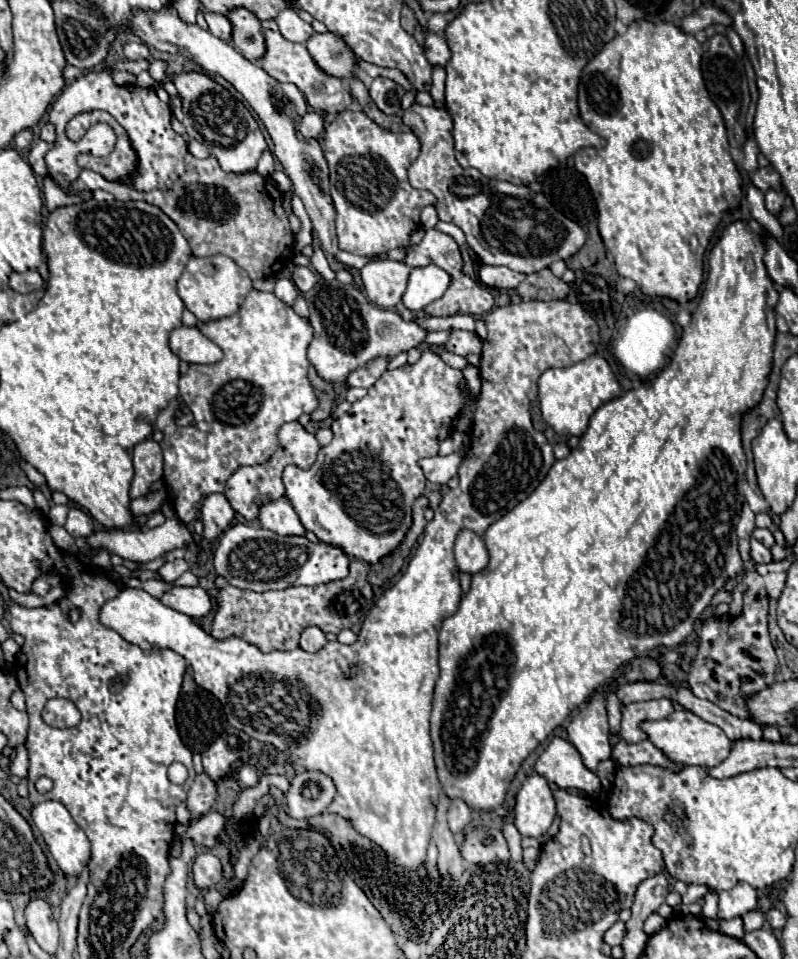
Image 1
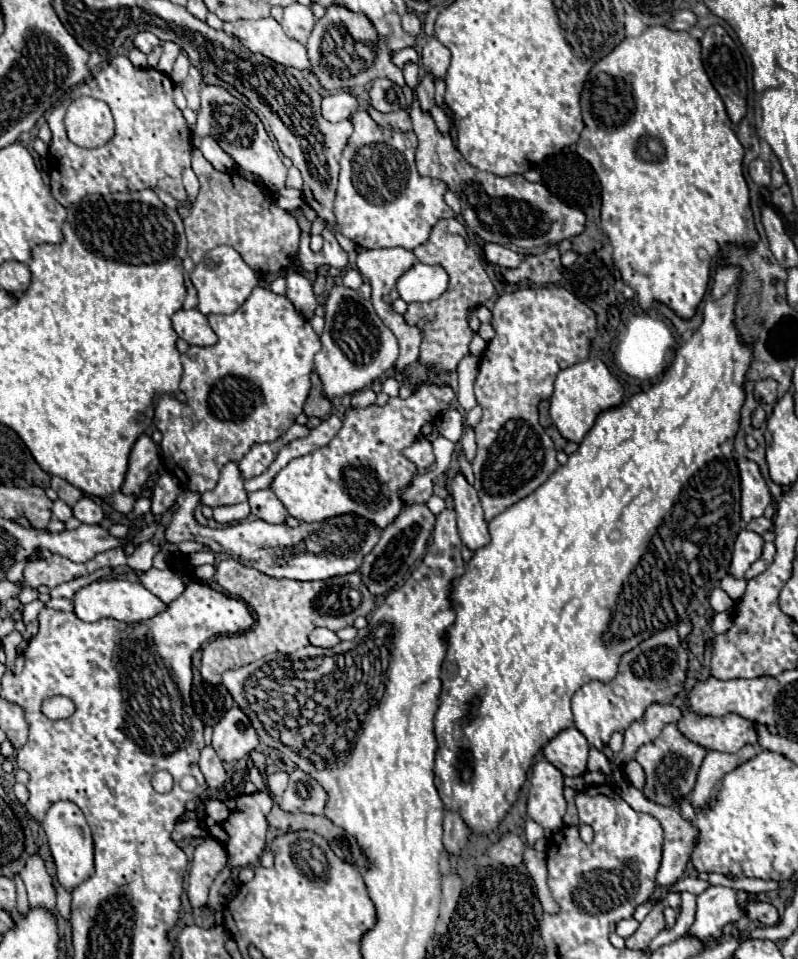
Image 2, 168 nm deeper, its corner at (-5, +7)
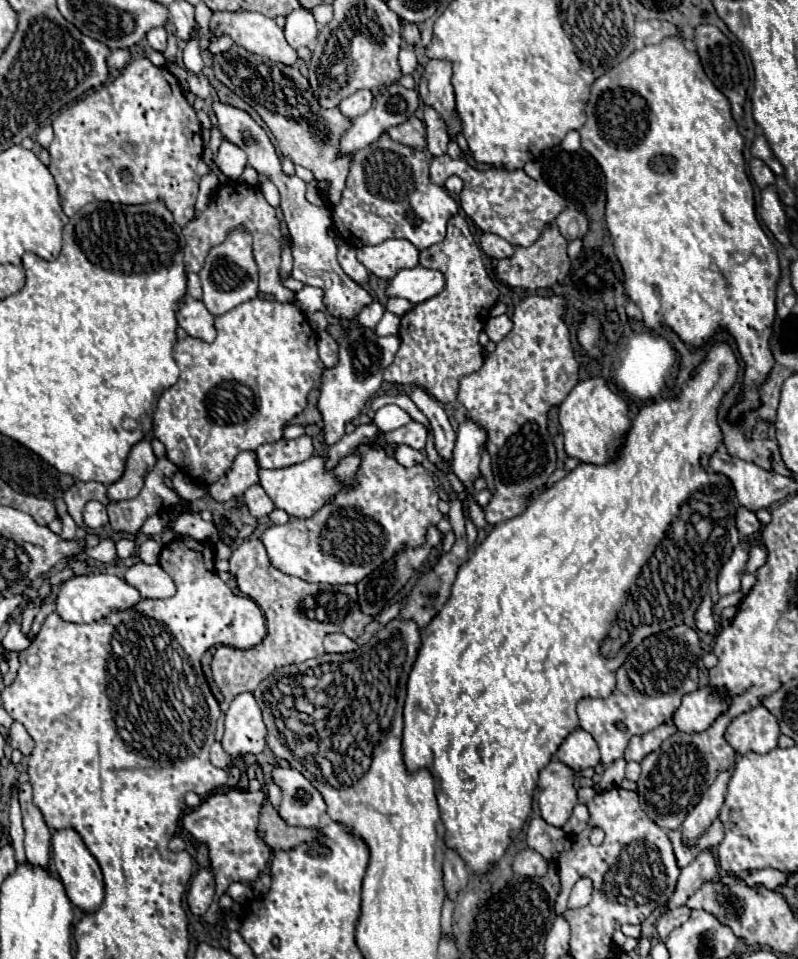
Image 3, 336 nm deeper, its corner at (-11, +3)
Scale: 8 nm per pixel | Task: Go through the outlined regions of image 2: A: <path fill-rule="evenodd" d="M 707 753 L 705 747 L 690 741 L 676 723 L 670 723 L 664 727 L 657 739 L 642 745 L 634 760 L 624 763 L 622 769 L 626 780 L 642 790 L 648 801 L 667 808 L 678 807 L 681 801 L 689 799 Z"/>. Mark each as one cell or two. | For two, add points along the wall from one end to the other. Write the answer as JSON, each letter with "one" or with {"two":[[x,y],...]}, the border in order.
{"A":{"two":[[634,760],[644,773],[642,790]]}}

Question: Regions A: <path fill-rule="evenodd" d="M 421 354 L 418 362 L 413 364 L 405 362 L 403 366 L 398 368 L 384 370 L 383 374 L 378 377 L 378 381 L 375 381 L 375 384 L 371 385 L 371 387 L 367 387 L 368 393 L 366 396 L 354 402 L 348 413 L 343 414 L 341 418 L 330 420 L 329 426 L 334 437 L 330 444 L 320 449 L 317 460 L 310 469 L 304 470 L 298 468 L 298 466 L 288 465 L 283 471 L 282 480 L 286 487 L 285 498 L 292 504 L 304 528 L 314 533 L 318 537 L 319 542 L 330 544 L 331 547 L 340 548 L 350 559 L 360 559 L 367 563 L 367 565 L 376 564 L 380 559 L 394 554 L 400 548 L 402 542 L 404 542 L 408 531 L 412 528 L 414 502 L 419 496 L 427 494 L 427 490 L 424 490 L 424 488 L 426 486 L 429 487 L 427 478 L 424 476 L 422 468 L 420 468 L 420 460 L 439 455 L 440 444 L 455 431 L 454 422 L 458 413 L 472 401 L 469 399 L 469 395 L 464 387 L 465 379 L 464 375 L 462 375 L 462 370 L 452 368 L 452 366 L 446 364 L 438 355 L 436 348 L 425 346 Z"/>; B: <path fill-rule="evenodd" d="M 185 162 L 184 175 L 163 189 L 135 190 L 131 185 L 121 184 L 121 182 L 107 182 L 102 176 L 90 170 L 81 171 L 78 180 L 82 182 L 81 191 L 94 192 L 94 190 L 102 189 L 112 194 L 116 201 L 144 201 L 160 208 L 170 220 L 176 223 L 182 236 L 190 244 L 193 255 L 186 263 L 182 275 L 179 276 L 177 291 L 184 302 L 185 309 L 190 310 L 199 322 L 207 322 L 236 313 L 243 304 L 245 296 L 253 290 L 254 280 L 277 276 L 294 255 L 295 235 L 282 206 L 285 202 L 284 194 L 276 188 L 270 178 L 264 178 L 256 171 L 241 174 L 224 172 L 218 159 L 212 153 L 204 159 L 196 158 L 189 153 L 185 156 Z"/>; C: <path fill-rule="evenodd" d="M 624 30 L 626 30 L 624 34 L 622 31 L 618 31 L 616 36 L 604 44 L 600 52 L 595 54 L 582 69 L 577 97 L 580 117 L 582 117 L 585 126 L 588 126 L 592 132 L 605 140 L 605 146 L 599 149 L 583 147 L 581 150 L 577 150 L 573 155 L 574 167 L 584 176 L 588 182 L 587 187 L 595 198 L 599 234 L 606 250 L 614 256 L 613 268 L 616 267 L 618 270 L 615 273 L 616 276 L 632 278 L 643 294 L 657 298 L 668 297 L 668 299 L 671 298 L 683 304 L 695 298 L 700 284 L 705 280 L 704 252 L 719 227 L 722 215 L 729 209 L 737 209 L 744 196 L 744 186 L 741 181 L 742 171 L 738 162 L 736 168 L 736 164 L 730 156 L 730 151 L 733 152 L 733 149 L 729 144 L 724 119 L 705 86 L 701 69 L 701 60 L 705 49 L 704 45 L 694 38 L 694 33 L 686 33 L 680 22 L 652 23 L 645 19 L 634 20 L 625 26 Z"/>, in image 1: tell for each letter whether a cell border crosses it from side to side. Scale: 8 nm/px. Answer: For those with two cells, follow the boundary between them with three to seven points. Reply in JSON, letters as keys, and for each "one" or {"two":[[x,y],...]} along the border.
{"A":"one","B":{"two":[[193,255],[209,256],[217,253],[227,255],[253,280]]},"C":"one"}

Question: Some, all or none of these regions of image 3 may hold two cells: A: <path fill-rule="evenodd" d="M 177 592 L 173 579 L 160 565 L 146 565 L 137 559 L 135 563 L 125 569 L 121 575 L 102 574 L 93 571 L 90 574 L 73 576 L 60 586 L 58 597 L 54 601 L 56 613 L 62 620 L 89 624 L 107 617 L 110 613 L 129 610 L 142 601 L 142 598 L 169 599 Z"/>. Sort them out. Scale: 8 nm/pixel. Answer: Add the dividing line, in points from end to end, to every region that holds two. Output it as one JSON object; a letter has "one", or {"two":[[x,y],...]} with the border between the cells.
{"A":{"two":[[122,575],[132,586],[142,597]]}}

